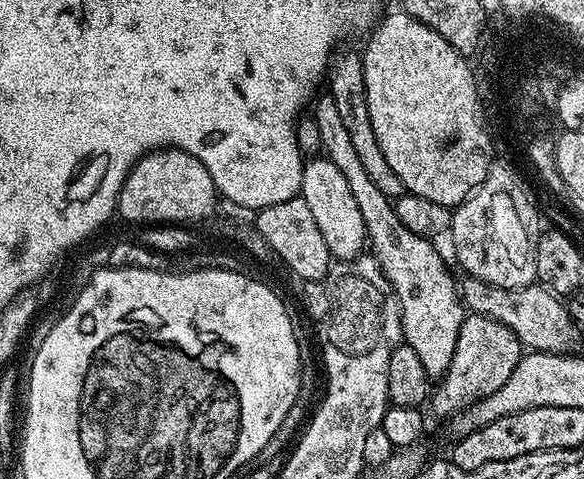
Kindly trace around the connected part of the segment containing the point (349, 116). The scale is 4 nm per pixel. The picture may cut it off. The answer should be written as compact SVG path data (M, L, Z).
M340 51L329 65L329 94L341 113L341 122L345 122L345 130L349 130L349 138L357 150L357 158L361 158L361 166L369 178L373 178L373 186L381 190L388 198L398 198L404 195L405 189L401 178L393 174L389 162L385 162L385 154L381 154L381 146L377 146L377 136L373 134L373 124L369 122L369 106L367 105L367 91L365 90L365 74L363 62L358 55Z

